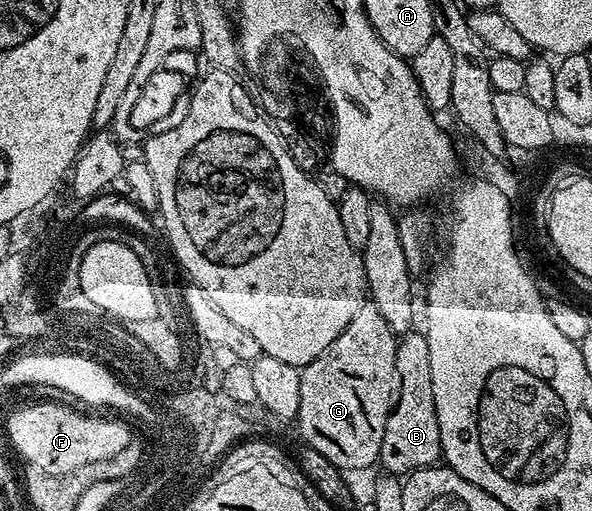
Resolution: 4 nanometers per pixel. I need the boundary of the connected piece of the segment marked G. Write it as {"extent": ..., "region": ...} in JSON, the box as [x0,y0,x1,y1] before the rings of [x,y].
{"extent":[295,301,398,470],"region":[[[366,301],[361,304],[359,313],[355,313],[355,317],[351,317],[351,321],[347,325],[347,329],[343,329],[343,333],[339,333],[339,337],[335,337],[335,341],[331,341],[331,345],[327,345],[327,349],[323,353],[319,353],[319,357],[315,357],[315,361],[311,361],[305,367],[300,368],[299,377],[299,401],[295,425],[301,430],[301,435],[305,438],[306,443],[315,449],[321,456],[325,457],[331,464],[337,466],[338,470],[347,469],[363,469],[373,467],[380,458],[381,447],[383,441],[383,429],[385,422],[389,416],[389,408],[395,402],[395,353],[397,352],[398,336],[393,334],[383,317],[379,317],[379,311],[375,309],[372,301]]]}

